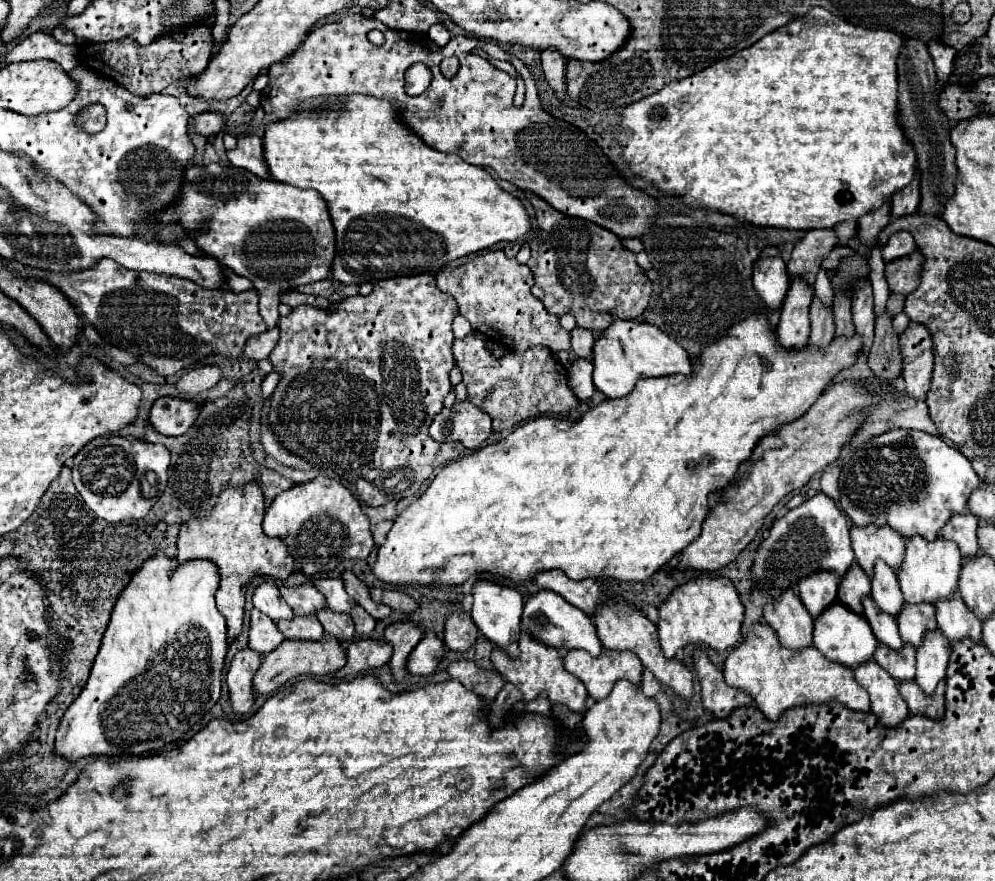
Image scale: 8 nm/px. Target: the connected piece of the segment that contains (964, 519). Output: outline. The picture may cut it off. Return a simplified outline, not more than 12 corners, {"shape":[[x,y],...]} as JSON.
{"shape":[[956,515],[942,537],[960,547],[962,557],[978,555],[978,519]]}

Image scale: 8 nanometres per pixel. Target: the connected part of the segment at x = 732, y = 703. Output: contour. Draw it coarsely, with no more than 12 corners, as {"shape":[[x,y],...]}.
{"shape":[[704,651],[694,653],[704,709],[726,719],[752,705],[746,691],[726,685]]}

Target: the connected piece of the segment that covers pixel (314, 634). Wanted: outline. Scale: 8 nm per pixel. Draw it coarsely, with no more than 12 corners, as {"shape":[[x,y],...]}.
{"shape":[[314,617],[278,621],[286,639],[318,641],[322,623]]}

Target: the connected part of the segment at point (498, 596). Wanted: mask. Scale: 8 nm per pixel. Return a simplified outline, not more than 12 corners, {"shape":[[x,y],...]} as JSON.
{"shape":[[476,581],[472,621],[518,657],[522,595]]}

